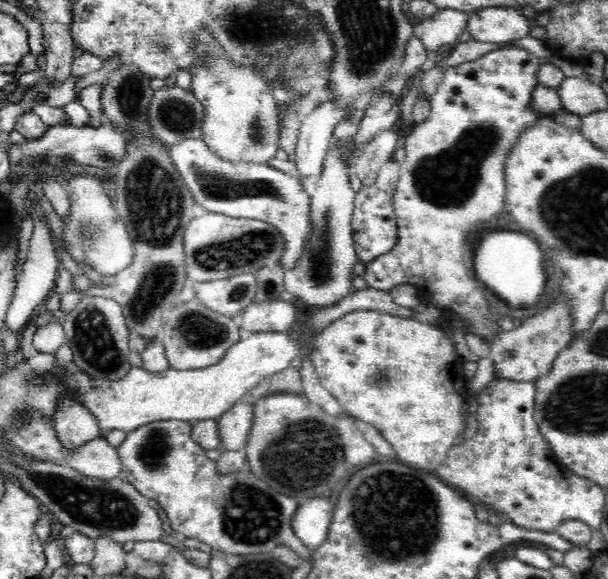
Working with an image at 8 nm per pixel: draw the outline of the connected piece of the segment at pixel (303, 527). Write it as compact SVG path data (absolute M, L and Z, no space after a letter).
M311 498L299 506L293 520L295 536L313 551L326 543L335 506L328 498Z

